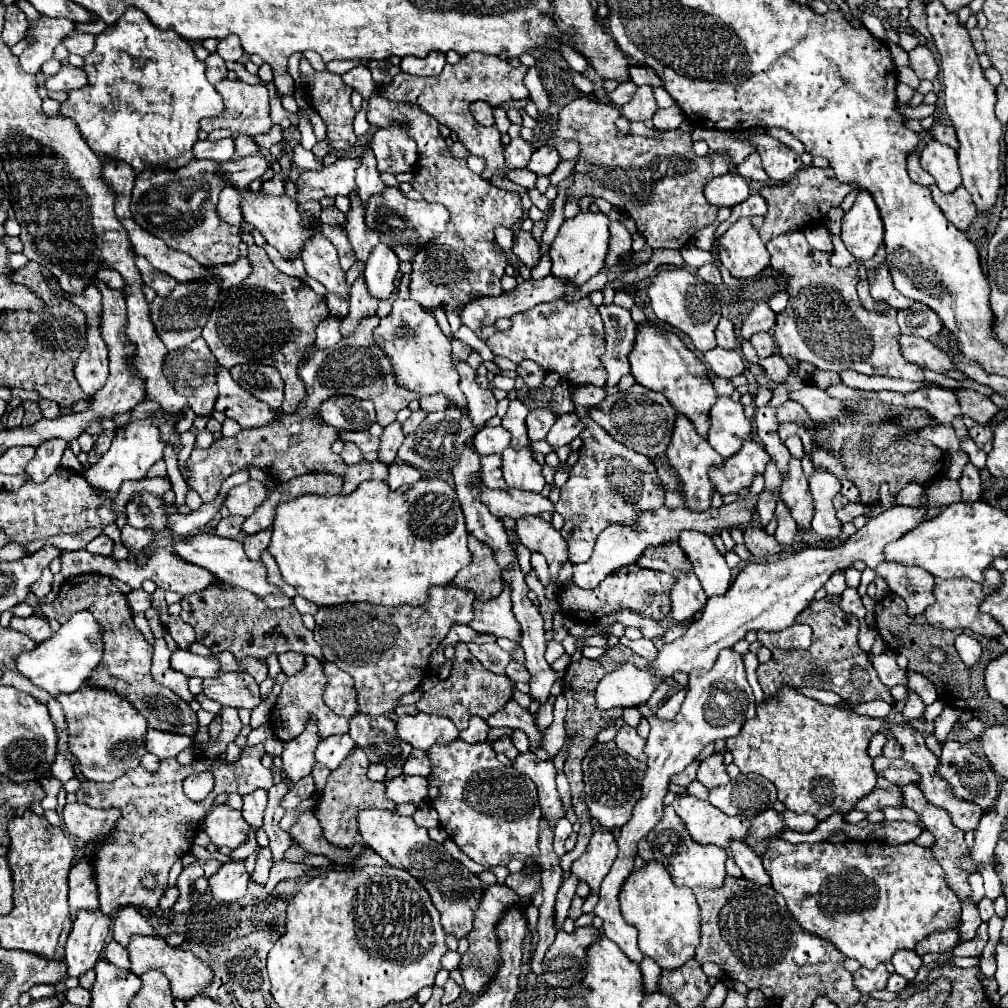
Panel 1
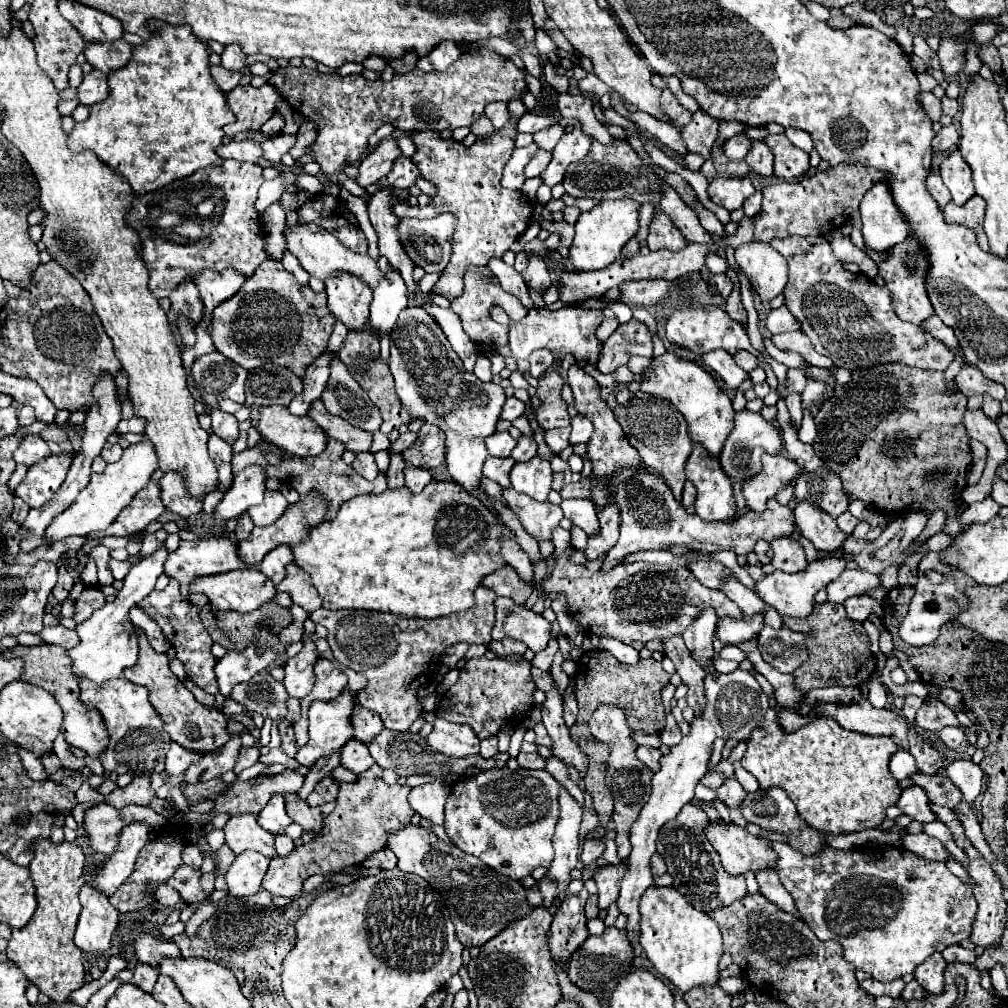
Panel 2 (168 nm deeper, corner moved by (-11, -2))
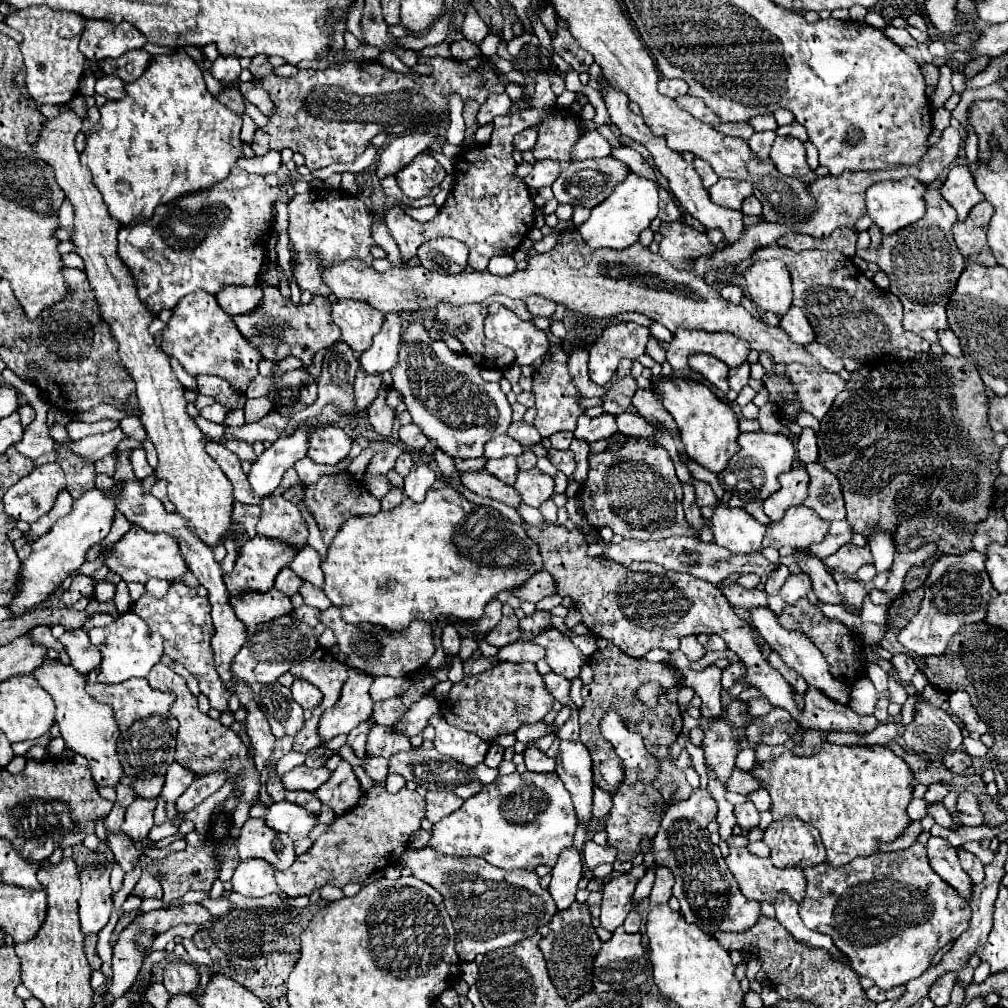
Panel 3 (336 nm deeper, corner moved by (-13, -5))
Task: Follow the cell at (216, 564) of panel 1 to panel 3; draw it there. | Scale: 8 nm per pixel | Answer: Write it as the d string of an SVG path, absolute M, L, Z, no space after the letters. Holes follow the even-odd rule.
M132 525L132 529L120 541L116 541L114 545L102 547L100 553L104 555L106 567L112 573L120 575L126 583L138 581L138 583L144 585L152 577L172 581L172 579L180 579L188 571L186 561L180 555L176 539L168 537L166 533L150 533L150 531L146 531L146 529L138 527L138 525Z

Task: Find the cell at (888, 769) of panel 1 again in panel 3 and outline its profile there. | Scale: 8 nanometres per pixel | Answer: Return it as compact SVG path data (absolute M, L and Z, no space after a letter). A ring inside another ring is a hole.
M962 791L958 797L958 817L960 817L962 825L968 825L968 827L986 825L984 813L980 811L980 803L978 803L976 795L970 791Z

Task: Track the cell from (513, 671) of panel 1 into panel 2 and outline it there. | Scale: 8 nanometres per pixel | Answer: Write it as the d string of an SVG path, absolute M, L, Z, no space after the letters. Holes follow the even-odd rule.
M532 668L532 680L534 680L536 688L542 690L542 692L548 692L548 688L552 688L552 676L550 676L550 672L542 672L538 668Z

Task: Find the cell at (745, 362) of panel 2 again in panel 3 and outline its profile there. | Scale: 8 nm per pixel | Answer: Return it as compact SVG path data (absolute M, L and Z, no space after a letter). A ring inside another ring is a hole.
M744 363L742 367L736 367L736 369L730 369L730 377L728 377L728 383L730 383L730 389L734 389L736 393L748 383L750 379L750 365Z

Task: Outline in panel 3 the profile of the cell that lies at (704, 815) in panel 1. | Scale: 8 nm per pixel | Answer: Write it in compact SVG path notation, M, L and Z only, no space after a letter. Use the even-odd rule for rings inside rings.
M746 847L740 849L730 849L730 855L726 859L728 869L732 871L734 879L738 881L742 893L746 899L754 899L754 901L768 901L774 903L776 895L786 891L796 903L802 903L804 893L806 893L806 877L802 869L778 869L770 863L770 859L762 859L762 857L754 857Z

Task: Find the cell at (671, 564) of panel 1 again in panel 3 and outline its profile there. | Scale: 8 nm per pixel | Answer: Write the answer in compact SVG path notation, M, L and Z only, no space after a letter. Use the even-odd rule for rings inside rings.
M732 583L728 587L722 587L722 593L734 607L742 607L746 611L752 611L754 607L768 607L766 593L758 589L742 589L738 583Z

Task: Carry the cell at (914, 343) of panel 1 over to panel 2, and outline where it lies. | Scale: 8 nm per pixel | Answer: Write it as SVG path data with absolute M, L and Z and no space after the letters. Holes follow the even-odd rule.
M968 362L962 364L960 376L956 376L956 386L964 396L990 394L996 400L1004 400L1004 396L1006 396L1006 388L1002 384L996 384L996 382L988 380L978 368L970 366Z

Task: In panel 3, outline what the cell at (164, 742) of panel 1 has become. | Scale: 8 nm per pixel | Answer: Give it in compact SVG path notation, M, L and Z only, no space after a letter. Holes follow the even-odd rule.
M172 763L166 771L166 783L164 783L164 789L162 789L162 799L176 803L176 799L190 787L194 777L196 775L190 775L190 771L184 771L182 765Z

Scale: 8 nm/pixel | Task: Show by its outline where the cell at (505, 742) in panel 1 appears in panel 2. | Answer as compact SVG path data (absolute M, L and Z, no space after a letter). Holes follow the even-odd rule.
M522 742L522 748L520 748L520 754L518 754L518 764L522 768L528 768L528 770L538 770L538 768L544 768L544 758L538 754L536 750L536 744L528 744L528 742Z

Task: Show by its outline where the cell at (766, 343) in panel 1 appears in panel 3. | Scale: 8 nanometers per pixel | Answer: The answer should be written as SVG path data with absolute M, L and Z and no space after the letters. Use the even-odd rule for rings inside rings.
M810 343L806 345L806 351L810 351L810 355L814 355L820 365L832 373L840 373L844 369L844 363L826 347L826 345L820 345L820 343Z

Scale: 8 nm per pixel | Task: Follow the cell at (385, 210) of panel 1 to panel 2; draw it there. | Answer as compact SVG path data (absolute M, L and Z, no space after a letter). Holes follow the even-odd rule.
M442 212L430 220L402 218L396 224L400 242L410 260L428 274L440 274L450 262L456 216Z

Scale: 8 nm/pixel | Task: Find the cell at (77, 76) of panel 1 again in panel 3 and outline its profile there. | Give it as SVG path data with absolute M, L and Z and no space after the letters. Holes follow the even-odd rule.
M104 75L96 83L96 93L104 95L106 99L122 99L126 95L126 89L124 89L122 79L114 75Z

